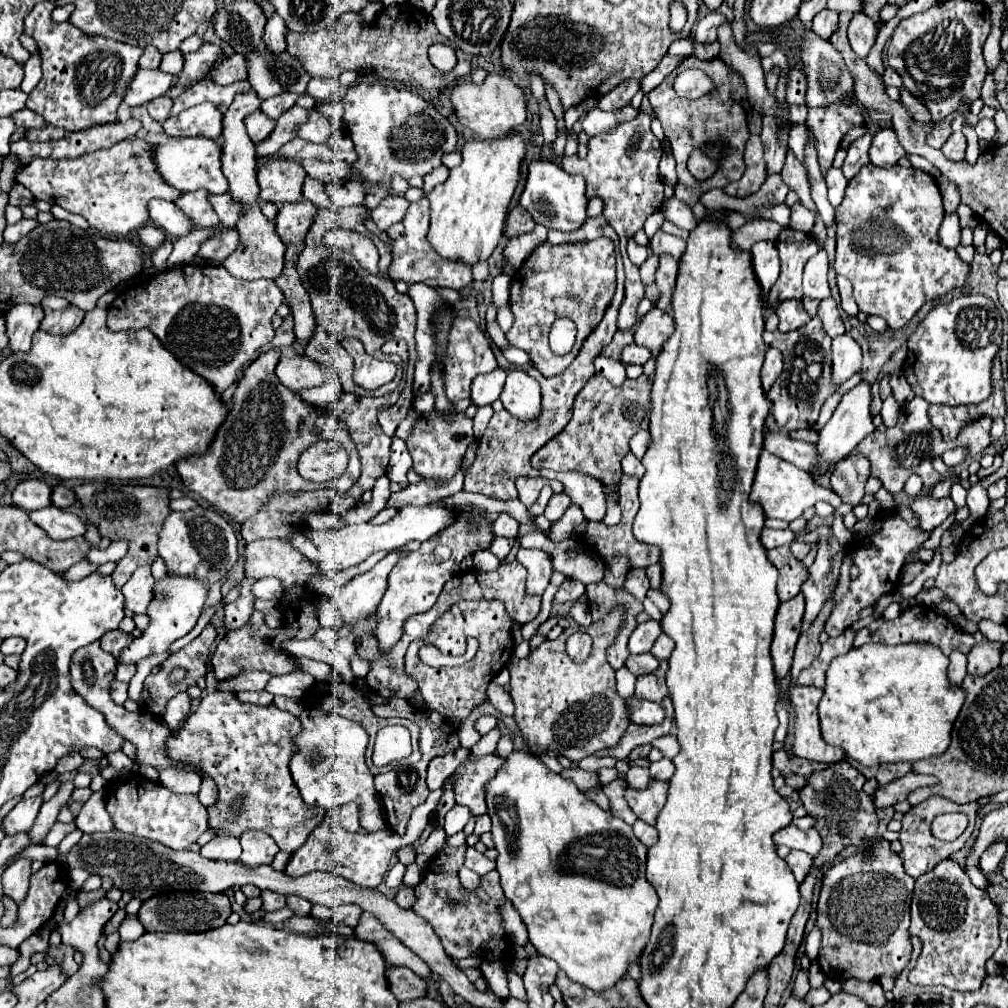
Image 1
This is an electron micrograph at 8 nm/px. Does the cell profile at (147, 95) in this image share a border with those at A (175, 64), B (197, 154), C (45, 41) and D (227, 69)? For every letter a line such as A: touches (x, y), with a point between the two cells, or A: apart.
A: touches (167, 72)
B: apart
C: touches (129, 84)
D: apart

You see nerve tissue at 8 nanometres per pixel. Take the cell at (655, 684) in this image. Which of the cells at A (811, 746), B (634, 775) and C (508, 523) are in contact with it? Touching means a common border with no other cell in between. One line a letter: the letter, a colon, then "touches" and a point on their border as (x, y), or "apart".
A: apart
B: apart
C: apart

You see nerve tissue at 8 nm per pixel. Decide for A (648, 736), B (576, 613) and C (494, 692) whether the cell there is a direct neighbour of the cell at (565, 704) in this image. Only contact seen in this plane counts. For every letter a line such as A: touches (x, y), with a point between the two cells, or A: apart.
A: touches (617, 743)
B: touches (583, 627)
C: touches (513, 702)

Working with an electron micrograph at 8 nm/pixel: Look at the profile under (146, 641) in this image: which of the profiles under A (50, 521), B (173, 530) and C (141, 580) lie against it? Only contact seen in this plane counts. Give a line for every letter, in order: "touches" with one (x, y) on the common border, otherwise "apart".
A: apart
B: touches (190, 577)
C: touches (152, 598)

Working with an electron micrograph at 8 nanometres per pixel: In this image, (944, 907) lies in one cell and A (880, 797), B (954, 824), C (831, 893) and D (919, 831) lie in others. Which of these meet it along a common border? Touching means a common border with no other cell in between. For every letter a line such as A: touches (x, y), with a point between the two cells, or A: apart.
A: apart
B: apart
C: touches (910, 909)
D: touches (932, 868)

